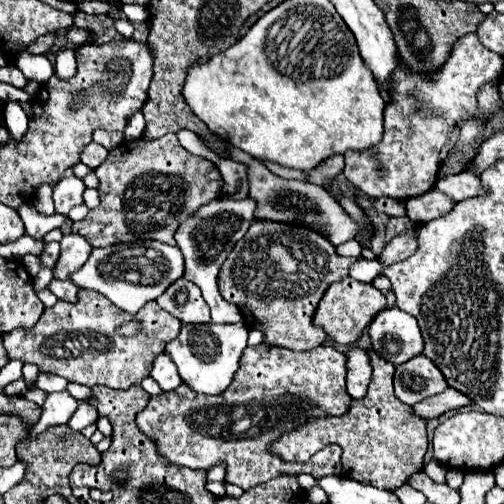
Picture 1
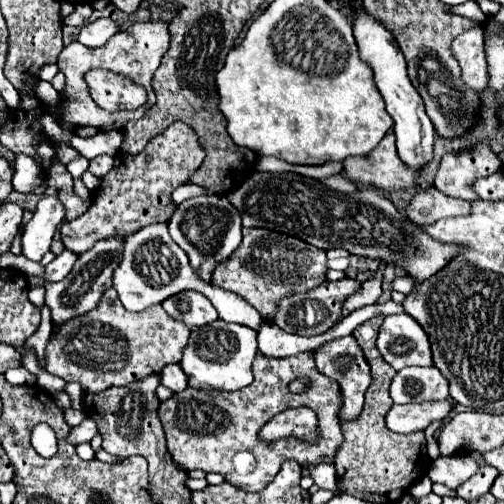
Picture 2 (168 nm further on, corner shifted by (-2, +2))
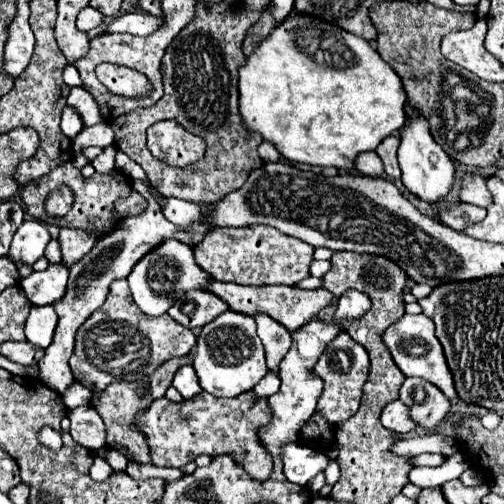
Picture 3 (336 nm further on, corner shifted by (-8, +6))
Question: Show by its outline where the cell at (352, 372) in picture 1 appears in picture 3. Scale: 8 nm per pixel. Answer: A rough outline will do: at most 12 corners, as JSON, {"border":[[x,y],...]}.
{"border":[[338,333],[312,369],[324,381],[316,411],[330,423],[360,407],[370,361]]}

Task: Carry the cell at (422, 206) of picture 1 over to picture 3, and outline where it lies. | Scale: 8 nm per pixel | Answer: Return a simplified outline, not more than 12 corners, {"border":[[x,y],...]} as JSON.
{"border":[[468,203],[444,209],[440,221],[456,231],[480,223],[486,209]]}

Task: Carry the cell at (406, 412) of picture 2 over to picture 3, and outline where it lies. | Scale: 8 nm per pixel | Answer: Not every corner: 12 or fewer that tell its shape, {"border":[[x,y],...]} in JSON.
{"border":[[396,399],[380,415],[382,425],[394,433],[416,429],[408,421],[408,407]]}

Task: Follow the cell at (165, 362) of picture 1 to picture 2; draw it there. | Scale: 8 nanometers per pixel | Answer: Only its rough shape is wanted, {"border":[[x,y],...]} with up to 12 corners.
{"border":[[178,363],[166,365],[160,383],[174,393],[186,389],[186,375]]}

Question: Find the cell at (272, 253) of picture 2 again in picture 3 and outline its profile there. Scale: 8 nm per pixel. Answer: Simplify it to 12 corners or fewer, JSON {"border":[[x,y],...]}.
{"border":[[268,225],[214,229],[202,271],[238,285],[294,285],[312,247]]}

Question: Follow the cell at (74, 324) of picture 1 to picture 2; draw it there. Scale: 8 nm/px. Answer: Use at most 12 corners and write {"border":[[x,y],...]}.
{"border":[[108,289],[54,327],[46,371],[100,393],[178,363],[188,325]]}

